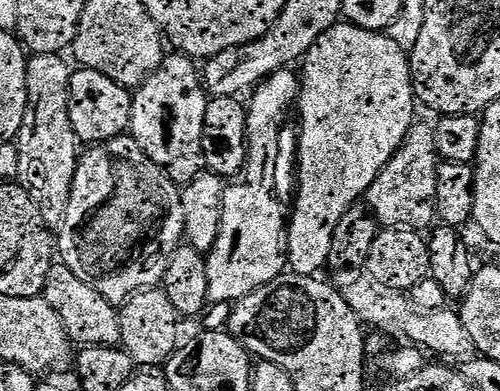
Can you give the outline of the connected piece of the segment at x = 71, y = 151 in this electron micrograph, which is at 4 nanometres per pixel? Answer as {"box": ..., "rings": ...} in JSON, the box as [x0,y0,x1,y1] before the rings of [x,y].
{"box":[16,54,80,228],"rings":[[[35,54],[28,63],[27,89],[34,100],[34,131],[21,130],[16,137],[19,153],[18,177],[29,189],[31,198],[42,211],[48,228],[60,225],[60,217],[73,198],[72,187],[80,171],[80,138],[72,125],[69,107],[72,105],[73,68],[57,54]]]}

